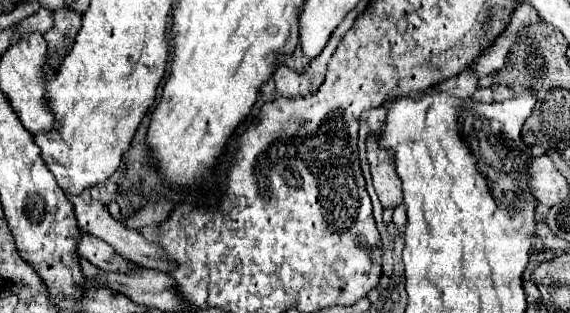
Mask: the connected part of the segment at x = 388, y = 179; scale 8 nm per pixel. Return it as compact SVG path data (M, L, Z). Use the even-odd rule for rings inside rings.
M377 136L367 138L367 160L369 160L375 192L383 204L383 210L397 208L403 200L401 182L399 182L399 176L395 174L391 154L387 154L385 150L379 150Z

